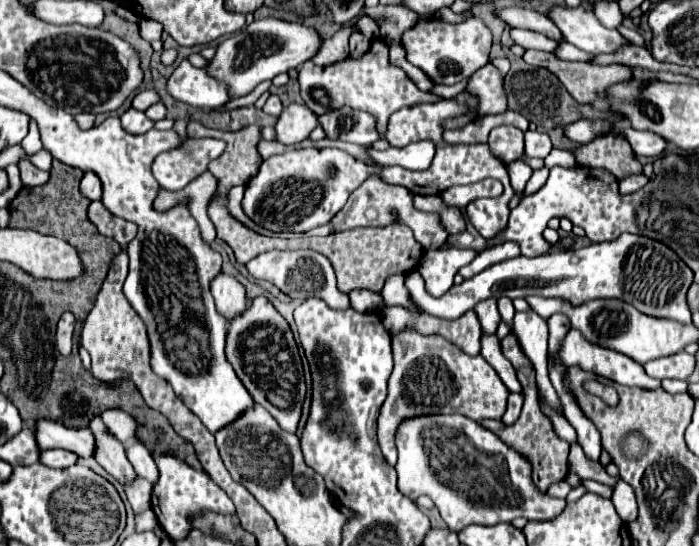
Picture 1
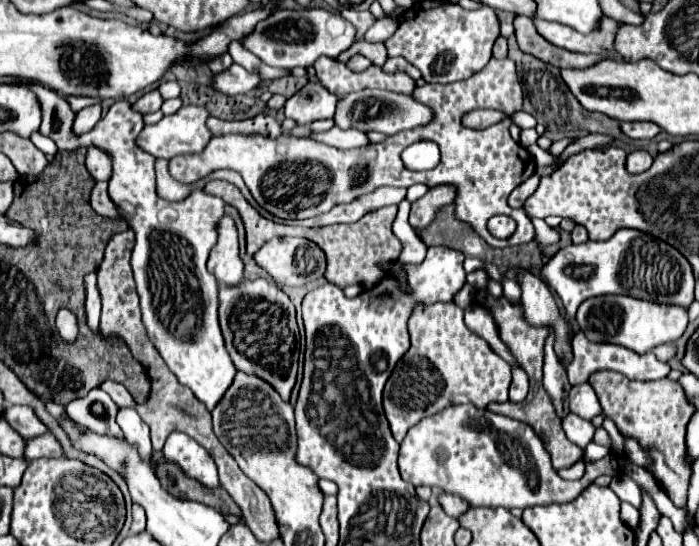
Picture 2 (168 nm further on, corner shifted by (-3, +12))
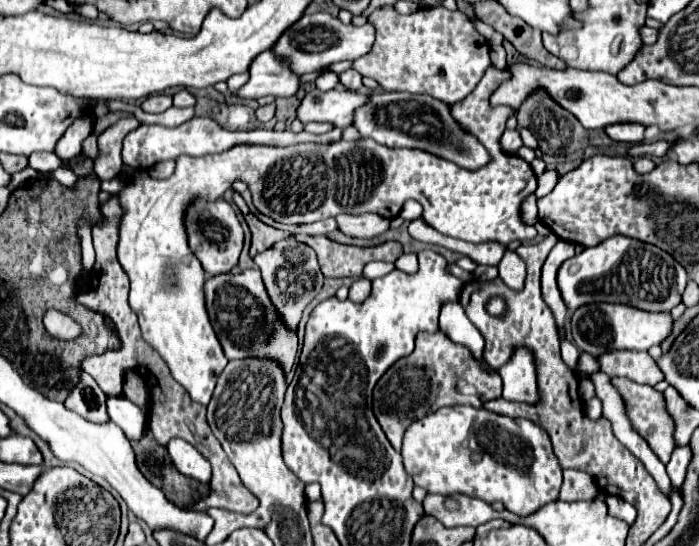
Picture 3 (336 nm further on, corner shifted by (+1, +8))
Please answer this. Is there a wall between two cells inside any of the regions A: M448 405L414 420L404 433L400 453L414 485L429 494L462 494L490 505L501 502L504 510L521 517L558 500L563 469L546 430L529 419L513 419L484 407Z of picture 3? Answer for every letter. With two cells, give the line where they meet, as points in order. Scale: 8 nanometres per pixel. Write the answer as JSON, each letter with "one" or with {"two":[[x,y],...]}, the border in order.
{"A":"one"}

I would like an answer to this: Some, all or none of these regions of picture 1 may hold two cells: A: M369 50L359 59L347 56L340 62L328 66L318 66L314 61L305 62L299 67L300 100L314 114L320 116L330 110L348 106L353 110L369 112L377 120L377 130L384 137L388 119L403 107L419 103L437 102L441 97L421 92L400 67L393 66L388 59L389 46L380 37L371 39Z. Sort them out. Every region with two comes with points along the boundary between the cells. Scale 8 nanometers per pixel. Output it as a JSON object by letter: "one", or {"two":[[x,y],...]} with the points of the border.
{"A":"one"}

